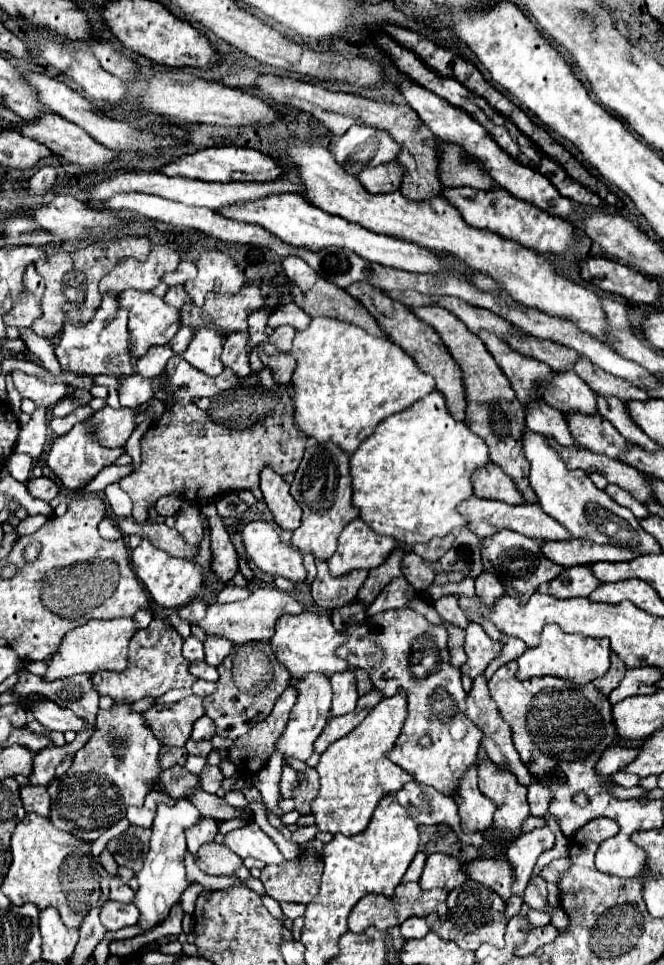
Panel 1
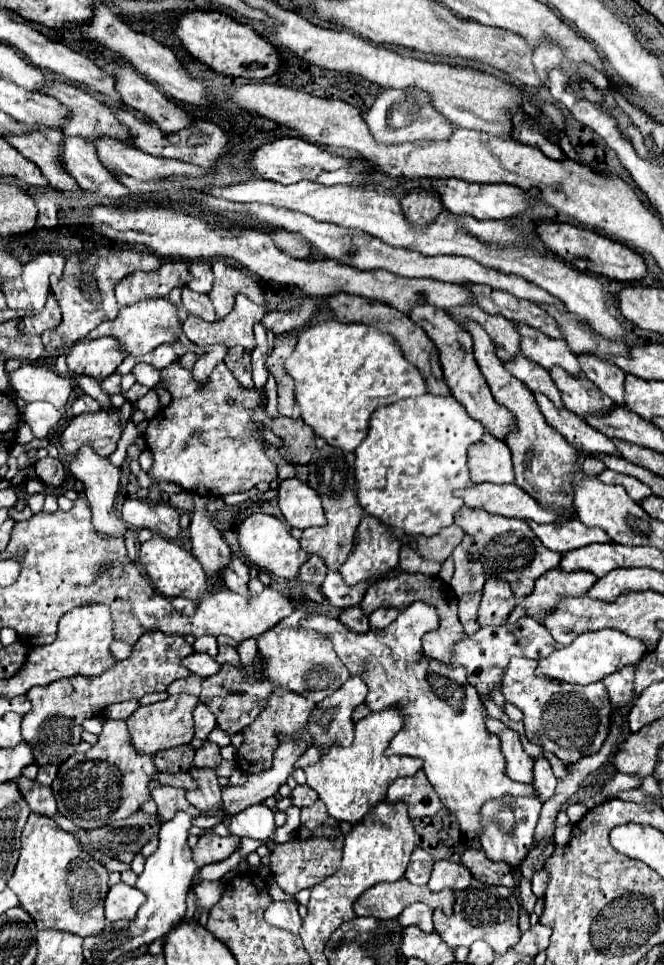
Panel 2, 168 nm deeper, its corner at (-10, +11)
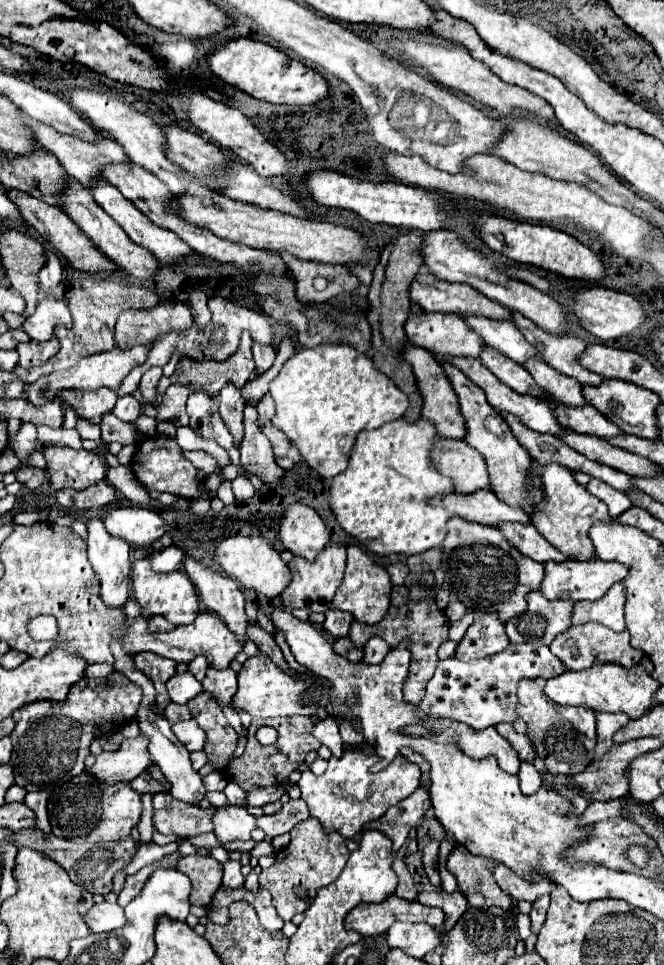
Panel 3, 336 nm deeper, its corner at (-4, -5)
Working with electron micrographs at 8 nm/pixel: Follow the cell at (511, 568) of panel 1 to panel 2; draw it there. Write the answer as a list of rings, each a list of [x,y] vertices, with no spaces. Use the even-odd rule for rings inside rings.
[[[462,506],[458,514],[454,516],[456,524],[474,538],[478,550],[480,550],[480,562],[486,570],[486,576],[500,576],[510,582],[512,592],[516,596],[528,596],[534,590],[534,582],[548,570],[558,568],[562,554],[552,552],[536,540],[534,532],[528,528],[526,520],[518,518],[502,518],[502,516],[492,516],[484,510],[472,510]]]

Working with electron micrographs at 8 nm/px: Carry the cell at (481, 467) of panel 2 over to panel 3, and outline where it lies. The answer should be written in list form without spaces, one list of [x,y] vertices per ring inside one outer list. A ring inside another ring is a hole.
[[[438,436],[432,448],[432,462],[442,476],[452,480],[456,492],[470,494],[490,486],[482,454],[462,440]]]

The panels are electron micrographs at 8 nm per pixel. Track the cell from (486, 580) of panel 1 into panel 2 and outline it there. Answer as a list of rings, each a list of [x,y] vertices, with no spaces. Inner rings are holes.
[[[496,576],[488,578],[482,590],[482,602],[478,608],[480,626],[504,624],[514,606],[516,606],[516,596],[510,584]]]

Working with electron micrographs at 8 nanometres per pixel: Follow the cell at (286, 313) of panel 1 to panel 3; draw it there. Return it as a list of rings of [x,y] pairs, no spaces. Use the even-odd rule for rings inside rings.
[[[252,346],[254,360],[256,360],[256,374],[264,374],[274,364],[274,348],[272,346]]]

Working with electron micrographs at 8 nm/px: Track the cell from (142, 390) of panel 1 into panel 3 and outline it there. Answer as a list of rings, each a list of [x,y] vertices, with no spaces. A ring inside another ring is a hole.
[[[120,396],[114,408],[114,416],[124,422],[134,422],[140,416],[140,404],[134,396]]]

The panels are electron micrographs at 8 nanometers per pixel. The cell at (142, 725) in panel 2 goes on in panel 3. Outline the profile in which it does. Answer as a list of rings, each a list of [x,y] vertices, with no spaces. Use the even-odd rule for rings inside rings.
[[[140,734],[138,738],[126,738],[120,744],[120,750],[102,752],[100,756],[96,756],[94,766],[86,768],[86,772],[106,784],[116,784],[132,782],[150,764],[152,760],[146,748],[146,736]]]

